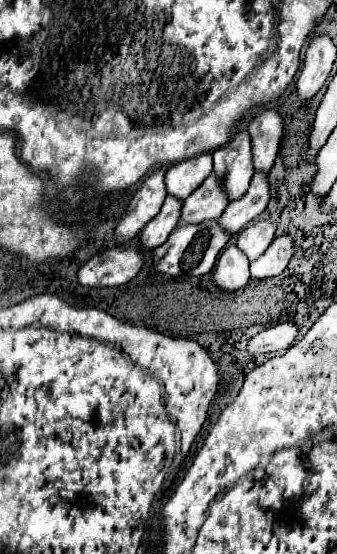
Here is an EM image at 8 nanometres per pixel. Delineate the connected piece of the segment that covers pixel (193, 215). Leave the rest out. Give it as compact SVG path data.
M212 175L182 203L182 223L198 225L208 219L220 217L220 213L226 209L228 201L224 201L224 193L216 189L216 181L212 181Z

